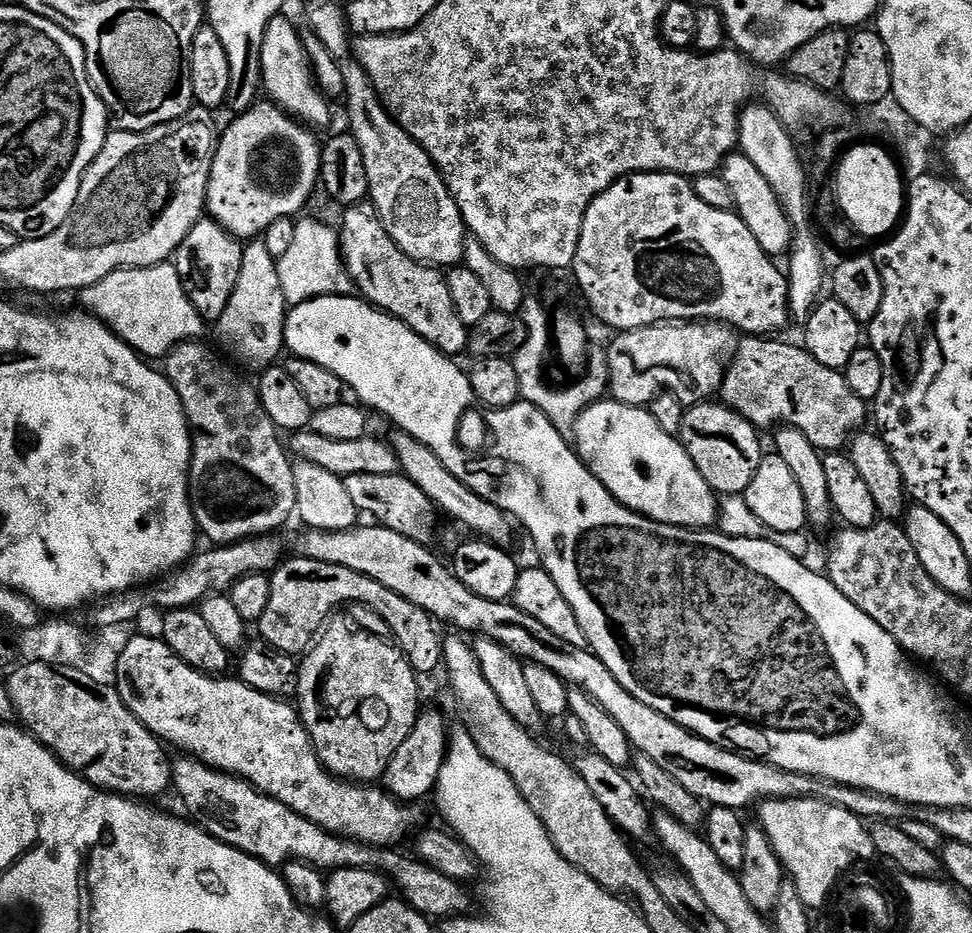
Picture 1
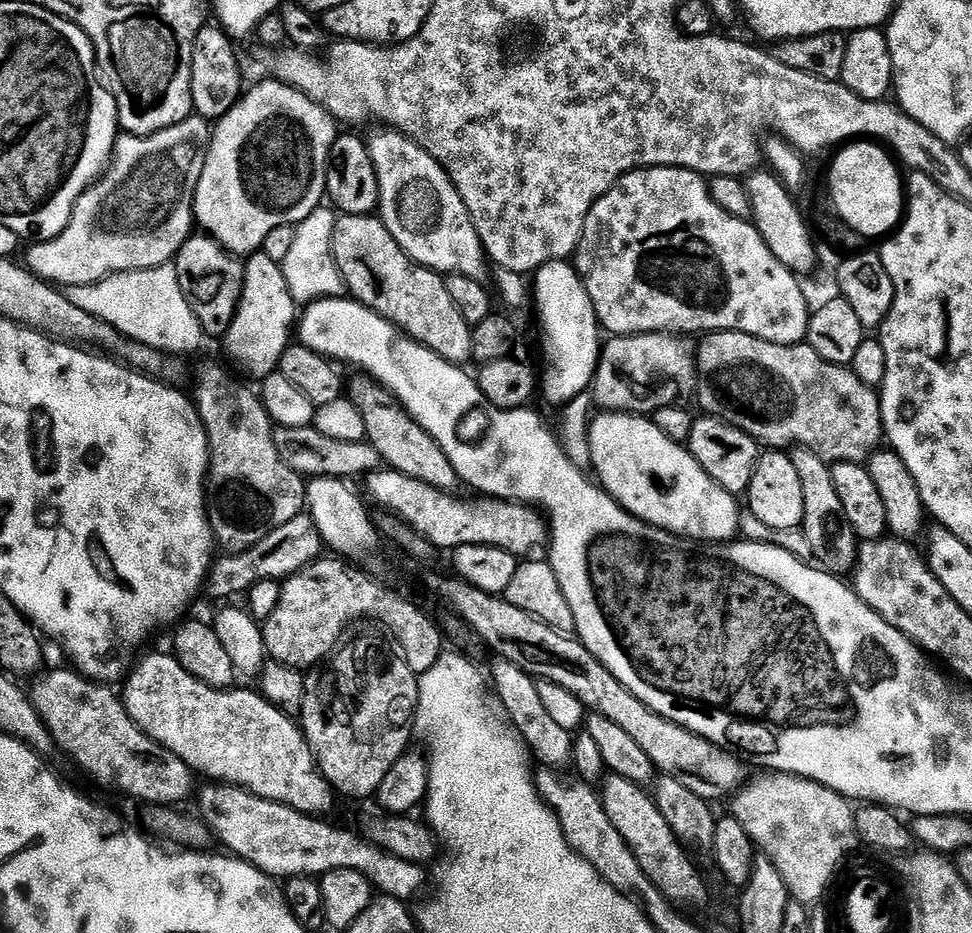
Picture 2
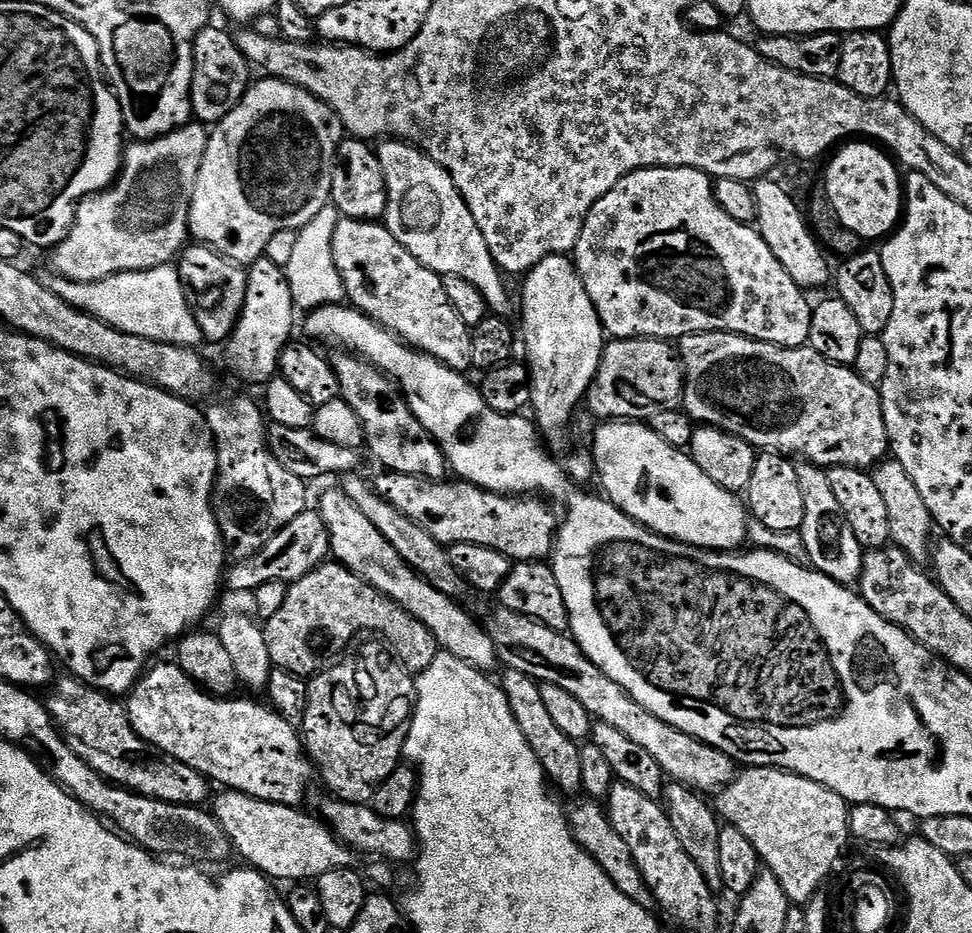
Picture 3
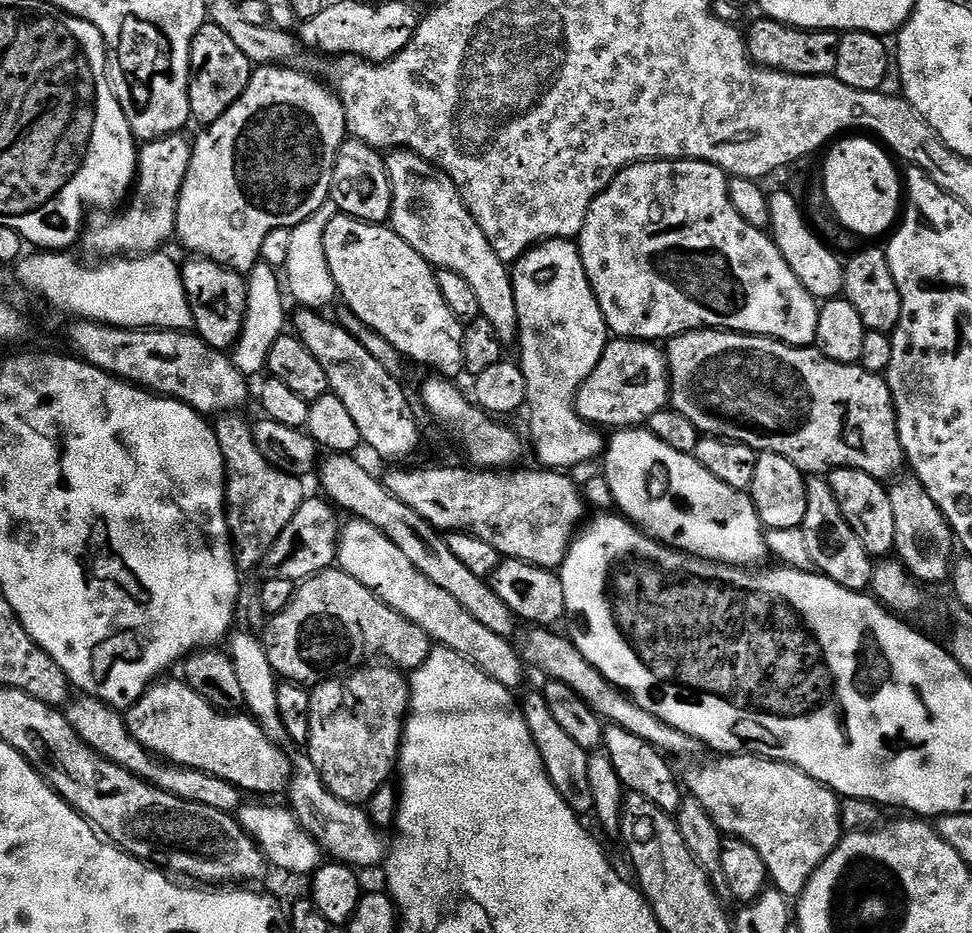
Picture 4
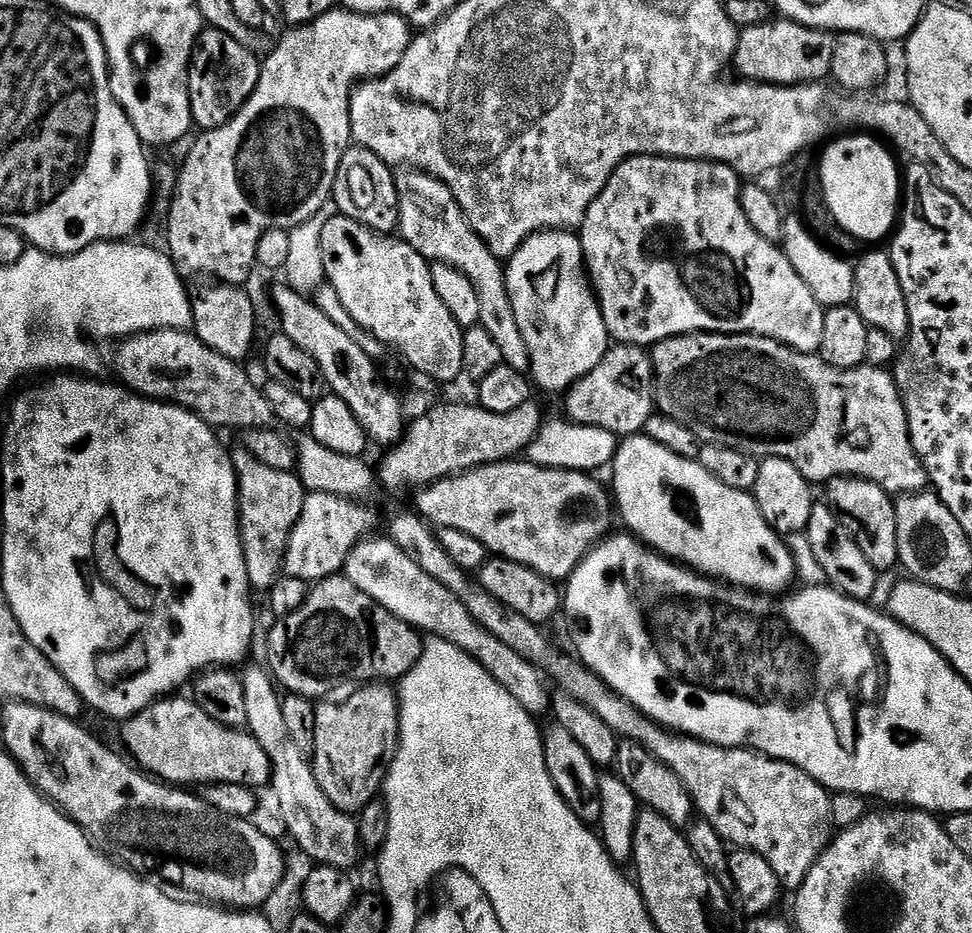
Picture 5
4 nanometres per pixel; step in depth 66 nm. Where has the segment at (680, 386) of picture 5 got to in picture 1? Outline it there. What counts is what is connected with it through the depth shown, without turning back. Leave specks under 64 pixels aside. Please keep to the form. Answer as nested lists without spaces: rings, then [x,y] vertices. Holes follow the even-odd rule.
[[[780,338],[741,339],[720,384],[719,399],[726,407],[749,420],[757,430],[775,429],[777,426],[797,428],[806,434],[806,438],[810,438],[812,445],[819,448],[821,453],[839,453],[843,449],[840,447],[843,444],[845,447],[853,435],[865,427],[864,419],[870,416],[869,405],[858,398],[854,390],[850,390],[843,371],[822,366],[822,362],[811,356],[807,348],[796,344],[783,344]]]

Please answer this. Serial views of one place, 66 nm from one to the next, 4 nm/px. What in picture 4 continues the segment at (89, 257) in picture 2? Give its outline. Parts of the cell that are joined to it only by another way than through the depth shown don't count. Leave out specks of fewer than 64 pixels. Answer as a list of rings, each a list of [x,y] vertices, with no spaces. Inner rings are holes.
[[[184,134],[163,136],[161,140],[149,140],[139,149],[136,166],[136,182],[126,203],[109,220],[87,229],[82,236],[84,252],[96,258],[135,258],[156,254],[169,239],[176,235],[178,198],[182,194],[182,182],[186,182],[186,170],[190,170],[192,144]]]

